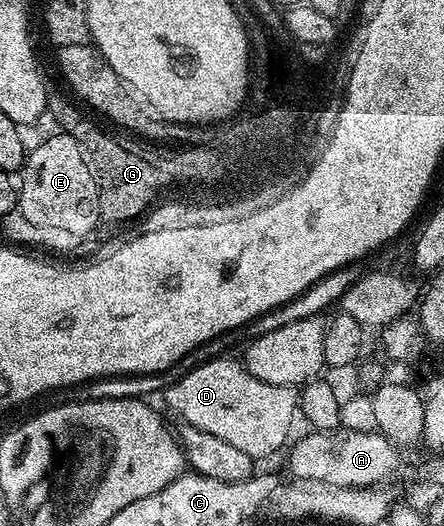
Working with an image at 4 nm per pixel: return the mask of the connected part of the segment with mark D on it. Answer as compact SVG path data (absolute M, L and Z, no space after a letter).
M231 355L214 357L171 383L167 405L183 425L209 431L209 435L225 439L225 443L238 447L253 459L267 457L288 444L287 436L295 425L295 417L297 421L299 409L299 393L292 386L255 379L242 360L234 361Z

